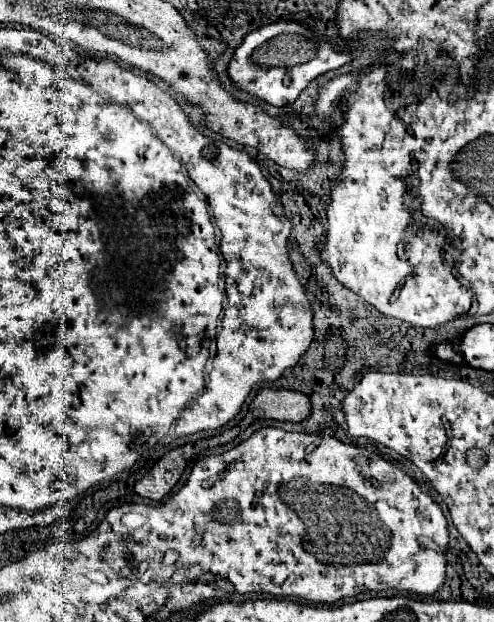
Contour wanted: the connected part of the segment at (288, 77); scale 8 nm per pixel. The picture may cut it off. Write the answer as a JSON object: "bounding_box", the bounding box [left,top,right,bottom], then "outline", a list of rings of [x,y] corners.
{"bounding_box":[228,23,352,107],"outline":[[[270,23],[244,37],[228,63],[228,77],[240,91],[254,95],[268,105],[282,107],[296,101],[312,79],[342,67],[350,59],[352,55],[348,49],[318,43],[316,35],[300,23]]]}

